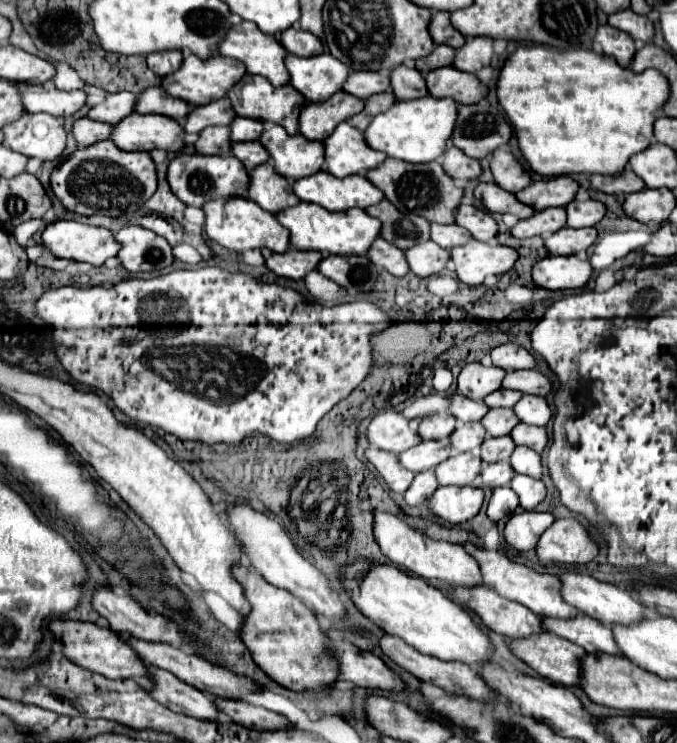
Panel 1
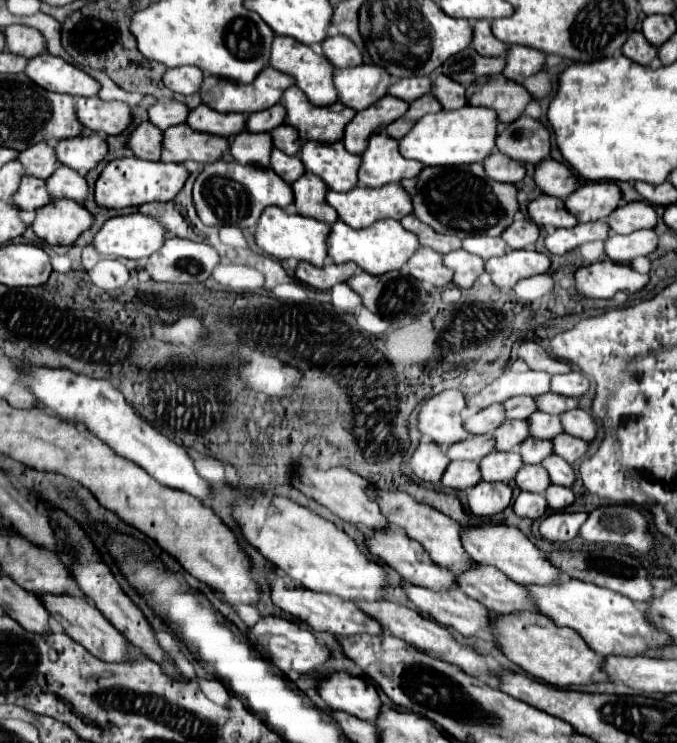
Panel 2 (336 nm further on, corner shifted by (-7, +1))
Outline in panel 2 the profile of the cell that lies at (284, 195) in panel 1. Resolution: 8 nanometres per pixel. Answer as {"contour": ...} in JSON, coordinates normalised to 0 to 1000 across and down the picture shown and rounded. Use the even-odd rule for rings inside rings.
{"contour":[[[449,231],[440,242],[434,242],[431,256],[434,256],[434,280],[443,291],[467,293],[484,301],[493,301],[499,296],[493,280],[479,272],[479,258],[484,256],[484,250],[473,248],[473,242],[461,237],[461,231]]]}

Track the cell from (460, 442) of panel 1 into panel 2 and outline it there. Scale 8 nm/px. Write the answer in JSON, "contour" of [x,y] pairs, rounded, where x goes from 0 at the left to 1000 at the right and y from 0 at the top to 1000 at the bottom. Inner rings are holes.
{"contour":[[[747,565],[739,571],[739,576],[730,579],[730,592],[733,592],[733,606],[750,608],[762,606],[768,592],[780,590],[780,573],[777,565]]]}

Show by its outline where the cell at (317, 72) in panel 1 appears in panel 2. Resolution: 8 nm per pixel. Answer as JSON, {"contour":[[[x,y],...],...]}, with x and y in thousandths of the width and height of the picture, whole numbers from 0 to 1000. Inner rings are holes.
{"contour":[[[535,86],[508,94],[496,92],[490,108],[499,121],[499,135],[523,148],[538,148],[544,140],[561,135],[561,129],[570,129],[573,113],[579,113],[573,97],[552,86]]]}

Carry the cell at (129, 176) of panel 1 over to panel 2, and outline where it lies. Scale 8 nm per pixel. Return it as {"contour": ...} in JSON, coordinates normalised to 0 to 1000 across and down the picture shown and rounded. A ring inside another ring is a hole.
{"contour":[[[171,213],[157,221],[151,234],[145,237],[139,248],[139,269],[151,280],[162,283],[180,283],[180,280],[195,280],[195,277],[210,277],[216,272],[245,272],[266,258],[278,240],[278,231],[269,221],[242,221],[242,218],[225,218],[225,215],[210,215],[210,213]]]}

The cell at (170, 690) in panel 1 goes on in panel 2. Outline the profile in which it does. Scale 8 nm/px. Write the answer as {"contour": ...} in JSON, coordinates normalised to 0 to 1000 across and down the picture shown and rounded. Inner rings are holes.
{"contour":[[[65,802],[62,813],[68,813],[71,824],[77,826],[77,832],[86,834],[86,840],[92,840],[95,851],[112,861],[115,867],[121,867],[133,880],[139,880],[142,886],[154,888],[154,891],[192,891],[195,880],[189,875],[189,867],[183,861],[183,856],[165,843],[165,837],[130,808],[112,808],[109,802]]]}

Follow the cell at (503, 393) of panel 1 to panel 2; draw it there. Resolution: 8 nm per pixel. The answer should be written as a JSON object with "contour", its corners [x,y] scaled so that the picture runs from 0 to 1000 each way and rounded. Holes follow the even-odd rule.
{"contour":[[[818,528],[789,533],[789,541],[792,541],[795,552],[809,555],[809,557],[827,557],[827,555],[836,555],[836,552],[845,552],[845,549],[854,546],[851,536],[827,533],[827,530],[818,530]]]}

